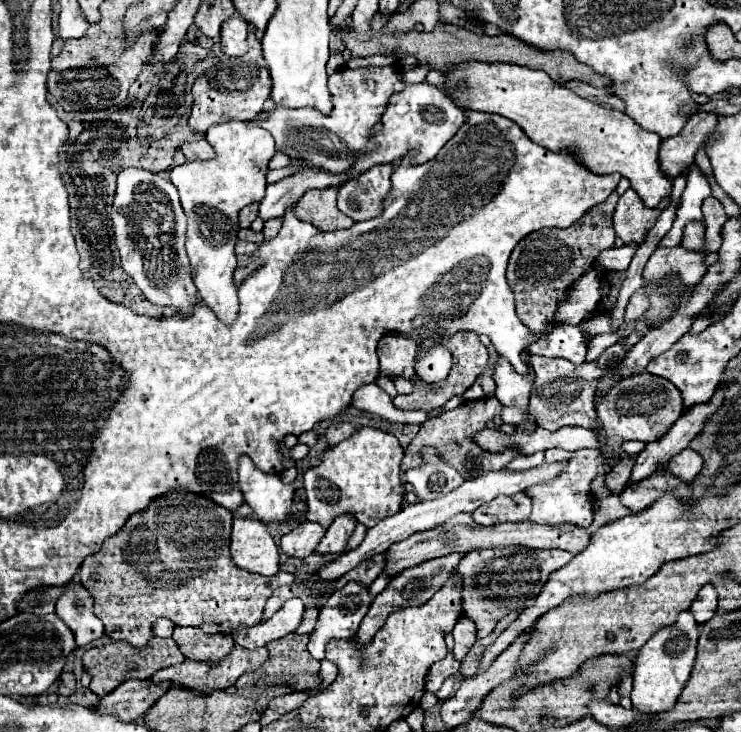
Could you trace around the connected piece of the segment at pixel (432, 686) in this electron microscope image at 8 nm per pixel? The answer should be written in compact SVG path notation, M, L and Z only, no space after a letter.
M448 653L448 657L444 657L442 661L438 661L430 667L428 677L426 677L426 691L436 693L442 687L442 683L446 681L446 677L456 675L458 669L460 669L460 661L454 659L454 653Z

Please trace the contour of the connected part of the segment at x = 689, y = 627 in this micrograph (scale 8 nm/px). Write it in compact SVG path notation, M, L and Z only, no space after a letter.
M682 611L678 621L670 627L660 629L648 643L638 651L634 661L634 689L632 689L632 705L640 713L656 715L672 709L692 673L692 665L696 659L696 641L700 635L700 627L696 625L690 611Z

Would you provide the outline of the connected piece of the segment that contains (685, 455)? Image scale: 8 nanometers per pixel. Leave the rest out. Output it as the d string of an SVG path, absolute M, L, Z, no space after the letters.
M690 447L680 451L676 457L672 457L670 463L666 465L668 473L672 473L688 483L700 473L700 469L702 469L702 457L696 451L692 451Z

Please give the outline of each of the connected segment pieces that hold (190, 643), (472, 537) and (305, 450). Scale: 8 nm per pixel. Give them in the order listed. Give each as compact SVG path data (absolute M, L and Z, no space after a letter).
M176 627L172 639L190 661L206 661L218 665L232 649L232 635L204 635L198 627Z
M460 513L434 529L428 529L424 533L414 533L412 537L398 541L396 545L390 545L390 549L386 551L388 565L384 567L384 573L388 577L394 577L400 571L404 571L408 567L416 567L428 559L444 557L454 551L456 553L470 553L474 549L484 549L484 547L524 545L524 547L532 547L532 549L564 549L564 551L570 551L576 555L588 545L588 539L590 539L590 535L586 533L586 529L576 527L576 525L568 525L568 523L566 525L536 525L526 519L520 523L502 523L502 525L494 525L494 527L482 527L472 519L470 513Z
M283 442L280 443L279 447L284 454L284 457L292 458L295 461L304 459L309 453L309 447L300 443L294 446L292 449L288 449Z

